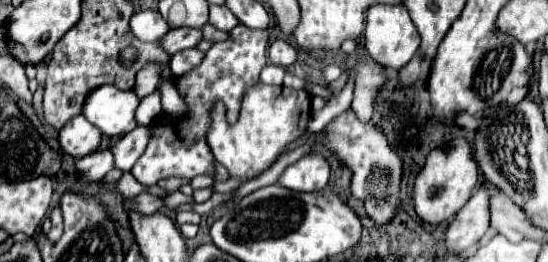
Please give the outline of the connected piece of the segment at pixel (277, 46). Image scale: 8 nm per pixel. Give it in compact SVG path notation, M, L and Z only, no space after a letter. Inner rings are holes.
M278 38L270 44L268 48L268 58L272 64L276 66L282 66L282 68L288 68L296 62L296 48L292 42L284 40L284 38Z

